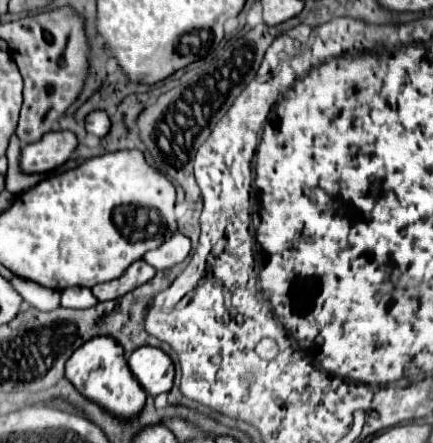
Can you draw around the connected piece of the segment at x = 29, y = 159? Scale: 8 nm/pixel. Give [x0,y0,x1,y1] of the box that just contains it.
[21,131,77,173]

